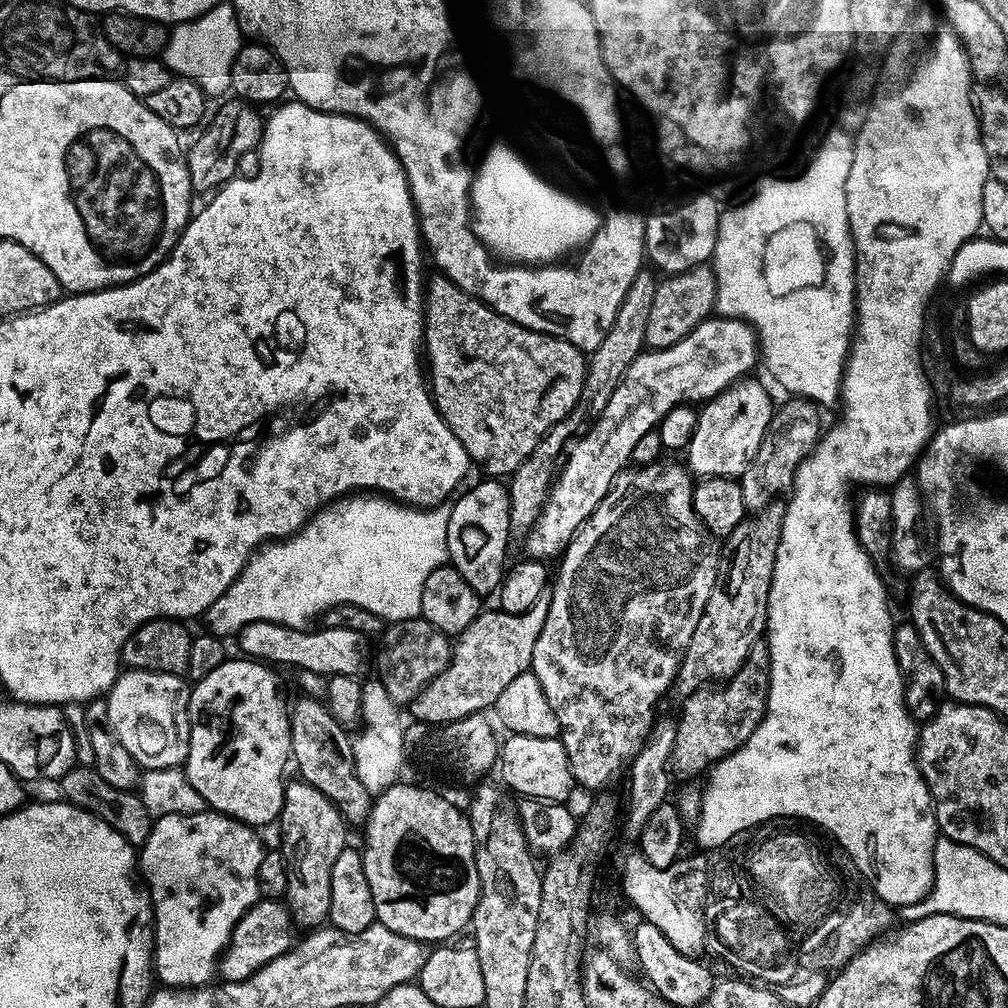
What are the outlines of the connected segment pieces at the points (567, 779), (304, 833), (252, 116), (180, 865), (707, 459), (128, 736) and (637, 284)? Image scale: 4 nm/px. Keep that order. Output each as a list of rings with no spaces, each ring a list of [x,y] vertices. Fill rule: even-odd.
[[[515,734],[507,738],[509,740],[505,744],[503,741],[498,748],[498,773],[500,772],[501,776],[499,779],[513,793],[521,792],[519,795],[524,798],[567,801],[569,799],[567,796],[571,794],[572,788],[574,789],[574,781],[564,743],[558,738],[534,738]]]
[[[320,796],[320,804],[292,804],[286,802],[278,817],[280,836],[284,839],[282,851],[288,863],[288,891],[286,903],[293,921],[304,930],[315,930],[328,920],[330,910],[330,880],[334,862],[346,846],[346,825],[330,798]]]
[[[247,102],[232,103],[236,104],[226,105],[213,118],[212,125],[210,125],[210,120],[207,127],[199,133],[201,136],[196,140],[196,160],[194,156],[188,162],[193,193],[208,192],[207,194],[212,194],[221,184],[237,179],[239,172],[236,171],[240,168],[240,159],[247,152],[255,153],[260,143],[260,137],[264,135],[265,117],[259,116],[256,113],[259,111]]]
[[[205,810],[198,814],[166,814],[153,819],[152,829],[146,838],[146,842],[138,852],[138,868],[142,873],[143,883],[146,885],[148,895],[152,897],[152,911],[154,913],[154,976],[161,985],[169,988],[199,988],[208,986],[217,979],[218,965],[225,948],[232,938],[232,932],[236,929],[236,923],[255,906],[261,899],[260,867],[266,851],[266,845],[260,841],[260,836],[251,824],[243,824],[241,820],[235,820],[233,816],[226,816],[223,812]]]
[[[745,378],[736,381],[724,392],[718,393],[713,400],[707,401],[699,409],[696,417],[696,429],[690,438],[686,455],[686,467],[693,477],[707,478],[709,476],[717,476],[718,478],[726,478],[734,480],[743,476],[744,471],[750,466],[750,462],[754,462],[754,454],[758,454],[758,446],[762,446],[764,435],[768,432],[768,427],[774,415],[774,403],[768,397],[768,392],[753,378]]]
[[[150,670],[121,671],[106,693],[107,727],[130,750],[130,758],[141,769],[180,768],[188,756],[192,719],[188,713],[190,684],[183,675],[151,672]]]
[[[641,270],[634,278],[630,290],[626,290],[626,298],[622,298],[618,306],[618,314],[614,314],[614,326],[606,330],[606,338],[602,338],[600,345],[587,357],[582,394],[574,410],[570,410],[570,414],[562,418],[562,422],[555,424],[540,439],[538,446],[534,446],[534,450],[525,458],[522,466],[518,466],[512,473],[508,484],[508,497],[510,498],[510,536],[513,541],[523,541],[540,516],[540,511],[548,501],[548,494],[556,483],[556,477],[560,474],[566,449],[573,441],[590,431],[596,419],[602,414],[602,410],[606,410],[606,402],[610,402],[614,390],[618,390],[626,370],[630,370],[630,362],[634,362],[634,358],[638,358],[641,352],[645,351],[646,326],[650,322],[650,306],[654,302],[657,283],[657,277],[648,270]]]

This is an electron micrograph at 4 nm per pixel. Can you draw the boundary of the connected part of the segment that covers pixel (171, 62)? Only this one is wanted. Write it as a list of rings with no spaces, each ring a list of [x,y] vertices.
[[[217,2],[209,12],[171,29],[166,49],[166,64],[177,77],[195,82],[209,98],[227,93],[232,87],[230,70],[242,47],[240,23],[231,3]]]

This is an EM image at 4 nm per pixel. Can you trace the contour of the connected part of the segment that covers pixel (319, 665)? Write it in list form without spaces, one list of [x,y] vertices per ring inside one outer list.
[[[250,623],[239,632],[236,638],[241,652],[249,659],[269,662],[277,666],[296,666],[322,676],[355,676],[361,675],[372,656],[370,638],[360,634],[358,630],[328,627],[314,629],[298,629],[284,627],[278,623]]]

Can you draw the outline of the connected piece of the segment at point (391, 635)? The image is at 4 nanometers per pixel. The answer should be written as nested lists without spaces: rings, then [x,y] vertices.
[[[422,618],[415,620],[397,620],[389,623],[384,631],[379,633],[380,649],[374,652],[375,675],[382,682],[386,694],[397,706],[411,705],[416,695],[424,689],[446,666],[452,658],[453,641],[442,630],[430,626]]]

